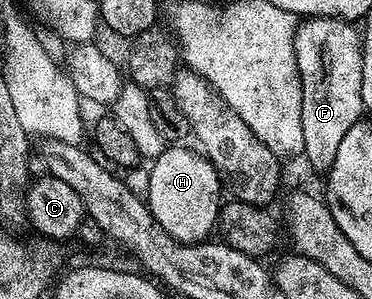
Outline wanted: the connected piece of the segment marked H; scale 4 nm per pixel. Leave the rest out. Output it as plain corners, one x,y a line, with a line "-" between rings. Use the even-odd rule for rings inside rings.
168,146
158,159
151,161
148,172
148,196
146,203
152,212
152,218
156,224
170,234
171,238
182,244
198,244
207,241
213,234
218,224
218,217
222,207
220,192
222,193
222,181
216,167
208,161
208,157
199,151
191,152
184,146

